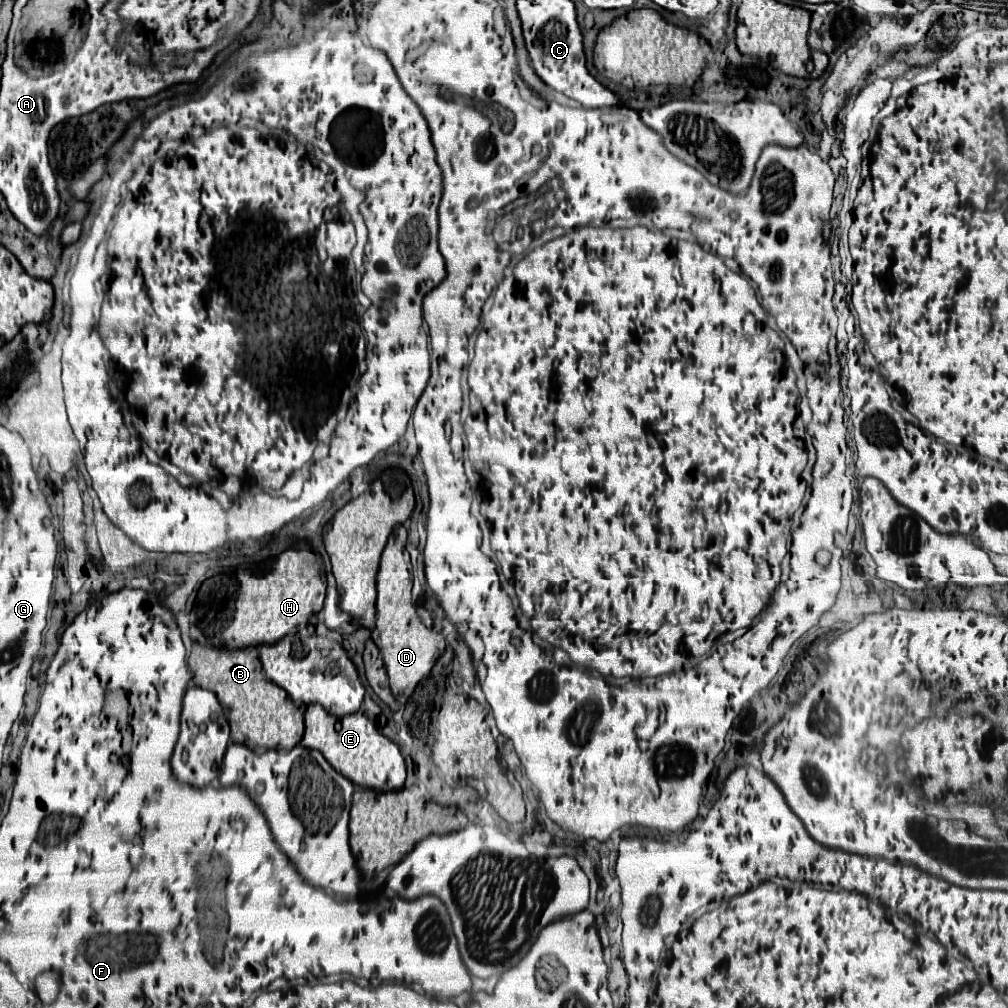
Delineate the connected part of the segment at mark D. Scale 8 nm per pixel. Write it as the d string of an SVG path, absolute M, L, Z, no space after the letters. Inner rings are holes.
M398 526L382 552L380 570L378 570L378 620L372 630L372 640L378 644L384 656L384 664L390 678L392 694L400 704L404 704L418 682L430 674L432 666L444 652L444 636L434 628L426 628L424 622L416 614L416 606L410 598L412 590L412 564L406 552L406 528Z

